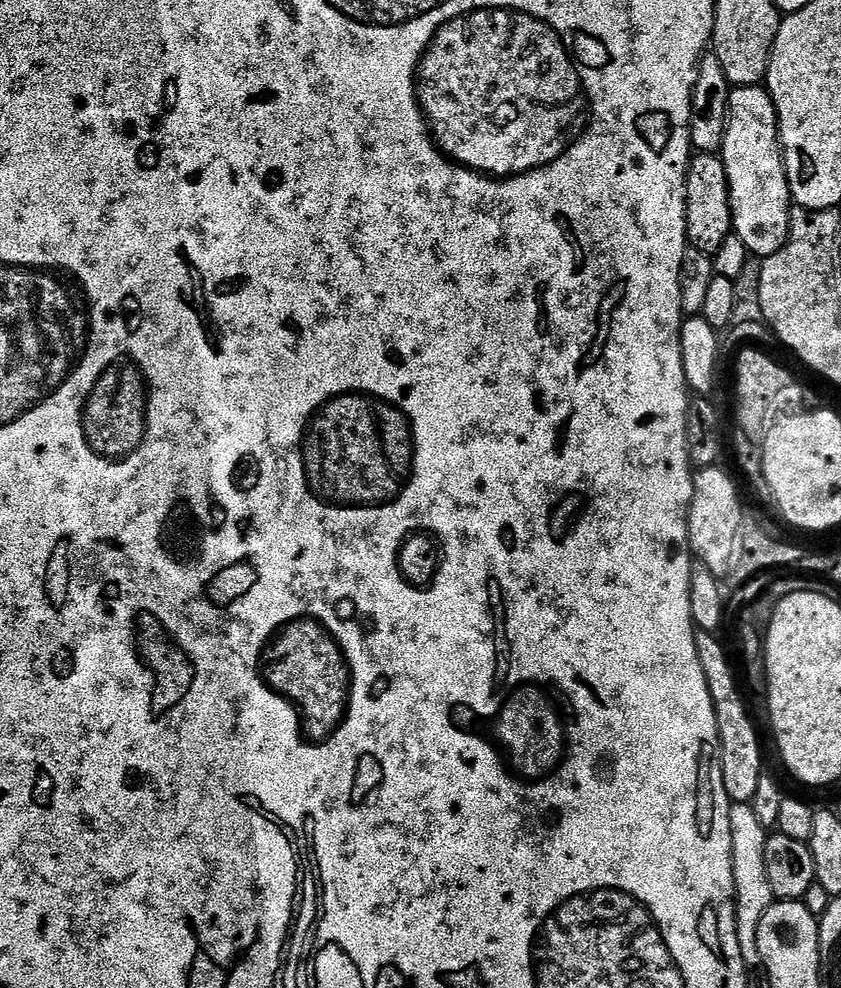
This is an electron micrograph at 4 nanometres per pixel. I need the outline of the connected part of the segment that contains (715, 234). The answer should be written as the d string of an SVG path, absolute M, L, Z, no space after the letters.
M696 152L688 162L686 178L686 230L688 243L702 254L713 257L732 230L732 203L723 159L715 152Z

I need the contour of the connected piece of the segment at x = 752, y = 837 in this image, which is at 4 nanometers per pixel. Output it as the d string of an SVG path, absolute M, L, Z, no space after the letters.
M733 804L730 810L730 834L732 835L732 869L736 887L736 933L738 946L746 958L758 957L758 926L762 914L772 903L774 897L770 890L770 878L766 878L766 842L770 835L764 828L751 804Z

